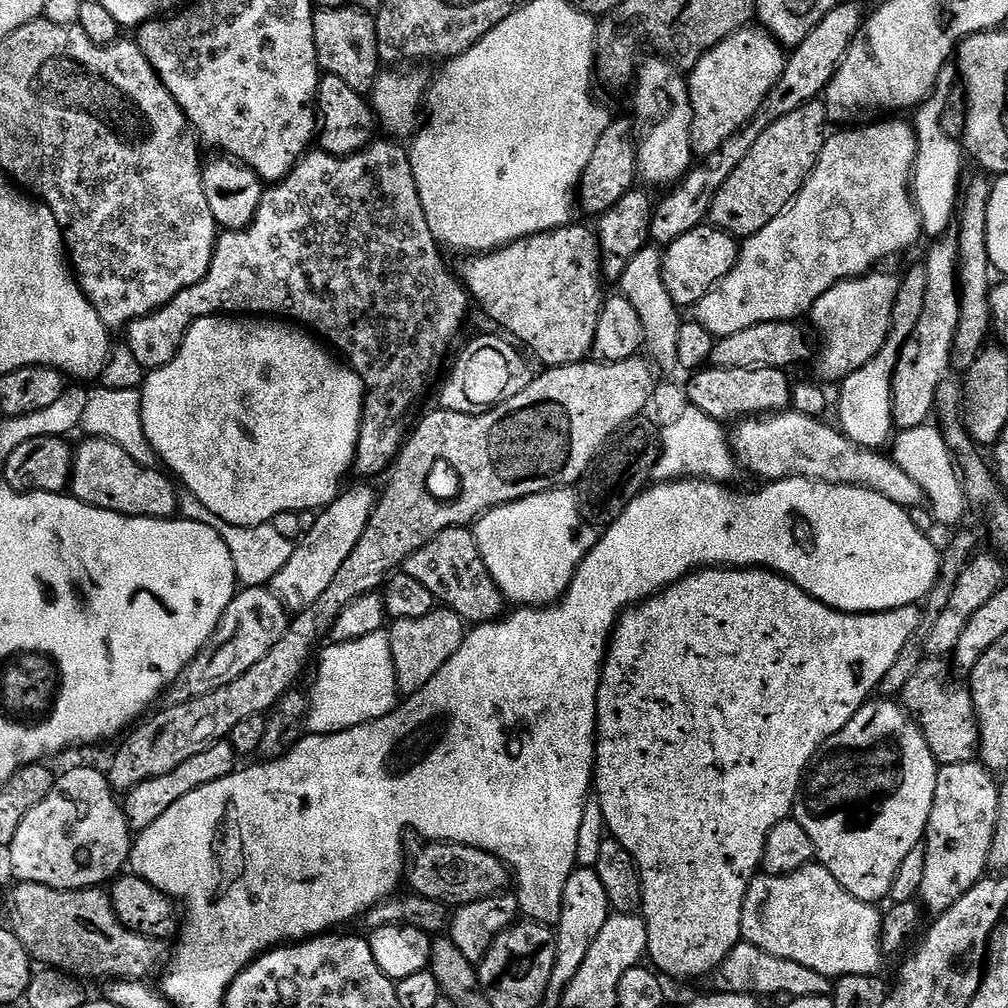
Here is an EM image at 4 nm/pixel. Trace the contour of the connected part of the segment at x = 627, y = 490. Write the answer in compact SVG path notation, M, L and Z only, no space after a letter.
M637 418L621 426L604 443L602 450L598 450L598 454L592 459L584 475L580 477L574 495L580 505L580 515L584 517L587 523L593 526L607 526L611 524L612 521L622 515L632 499L649 487L652 480L652 471L660 457L660 438L662 432L659 427L655 428L650 421L644 419Z

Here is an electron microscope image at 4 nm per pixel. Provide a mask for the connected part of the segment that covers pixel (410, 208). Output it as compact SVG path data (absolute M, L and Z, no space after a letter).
M377 139L375 142L369 142L367 145L365 145L363 149L361 149L360 152L354 152L349 156L331 156L330 153L321 152L319 150L312 150L309 151L307 154L301 156L296 166L290 171L288 171L288 175L285 176L283 180L273 183L271 186L265 187L264 197L262 198L262 202L258 206L258 214L254 214L254 222L250 222L250 226L246 226L245 228L243 228L242 230L238 230L237 232L229 232L227 230L224 230L219 233L216 242L216 249L214 250L214 254L212 255L212 261L210 262L210 270L206 274L206 278L202 278L202 282L198 282L194 286L190 286L186 290L182 290L178 294L174 294L174 298L170 298L170 302L166 302L158 310L154 310L150 314L146 314L145 316L143 316L142 318L138 318L134 322L130 322L126 329L126 335L128 335L128 339L126 339L126 345L128 346L130 353L134 354L135 361L138 362L138 365L140 365L140 367L145 370L155 370L169 364L170 361L175 358L176 351L180 349L180 344L186 338L186 334L190 330L190 326L194 326L194 322L196 320L201 320L202 318L206 318L207 316L223 316L225 314L259 314L261 317L264 318L291 318L293 321L295 321L297 325L303 326L305 329L311 330L313 333L315 333L317 337L323 338L325 341L332 340L333 345L331 344L331 347L335 349L337 353L344 352L345 357L343 356L343 359L347 361L353 372L356 372L360 375L360 379L363 380L365 386L364 413L362 414L362 418L360 419L360 437L358 438L358 446L356 447L356 462L354 465L355 475L360 475L357 476L360 478L372 478L368 476L376 476L379 474L379 472L384 471L384 473L387 473L389 469L391 469L392 462L396 459L396 455L400 452L401 447L406 439L406 428L404 432L404 419L407 418L408 411L410 411L411 408L415 406L416 399L418 399L419 396L423 394L424 387L426 387L428 384L428 375L430 375L431 372L435 370L436 363L438 363L439 360L443 358L444 351L446 351L448 348L448 343L450 343L451 340L459 334L460 327L462 327L464 324L464 315L466 315L468 312L468 304L470 305L470 297L463 283L461 283L461 281L457 279L457 277L454 275L453 269L451 272L451 270L448 269L446 265L444 265L443 254L445 255L445 253L442 251L441 245L436 243L434 234L430 230L430 222L426 222L426 214L422 210L422 198L418 194L418 186L414 182L414 174L412 173L412 158L409 149L405 147L405 145L404 148L402 145L400 145L403 143L393 142L391 139L388 139L389 141L378 140L379 139Z

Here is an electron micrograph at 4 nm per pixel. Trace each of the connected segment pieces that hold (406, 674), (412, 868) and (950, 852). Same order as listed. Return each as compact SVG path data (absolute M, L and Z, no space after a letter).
M437 606L430 614L422 614L422 618L406 618L392 620L387 629L390 638L390 654L394 658L396 686L401 693L411 694L422 690L442 666L462 646L466 635L466 621L451 608Z
M428 842L423 845L425 848L421 850L420 853L417 854L416 857L411 857L410 863L406 868L406 884L409 884L411 891L415 893L415 895L421 896L422 898L434 898L434 902L442 902L445 906L459 906L461 904L469 904L470 902L478 902L482 898L490 898L491 896L501 895L505 891L504 888L508 884L510 884L510 869L508 865L503 864L503 862L494 855L492 852L487 852L486 850L478 850L477 848L471 848L470 846L466 846L465 844L445 844L443 842Z
M945 764L937 771L934 806L928 819L926 839L923 841L926 850L926 871L922 873L922 890L919 899L923 907L932 914L945 912L962 894L966 894L979 880L985 879L989 871L988 855L990 842L994 842L994 826L998 822L998 802L1000 790L998 780L983 764Z

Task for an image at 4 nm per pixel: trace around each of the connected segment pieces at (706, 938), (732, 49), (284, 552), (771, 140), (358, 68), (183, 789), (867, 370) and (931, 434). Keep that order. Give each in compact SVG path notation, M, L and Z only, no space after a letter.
M702 568L698 572L692 572L689 576L684 576L677 584L672 584L669 588L659 592L657 596L651 596L625 611L621 615L616 628L612 632L612 639L608 645L608 655L604 657L604 668L600 671L600 685L598 686L598 702L596 703L596 766L594 769L594 796L600 801L602 814L607 831L611 839L618 841L627 852L632 855L632 861L636 864L640 872L640 889L644 895L642 901L642 919L648 927L648 950L647 955L652 956L651 963L665 977L668 976L704 976L715 973L719 969L720 963L728 957L730 950L741 943L742 925L744 922L744 899L748 884L761 871L764 863L764 851L766 850L766 838L778 822L789 819L793 815L797 799L800 795L801 787L806 779L806 773L820 748L834 734L841 732L858 714L858 710L864 704L867 704L870 697L879 689L882 678L886 678L886 670L894 666L894 658L902 654L902 646L910 642L912 636L917 635L920 628L921 609L915 604L907 604L901 608L894 608L891 612L839 612L837 608L826 606L818 602L806 590L802 590L794 582L790 582L784 576L779 576L777 572L769 572L767 568Z
M759 26L741 28L714 46L690 69L687 77L692 103L692 147L700 158L719 152L722 142L751 121L766 94L782 78L785 49Z
M185 491L180 497L179 515L186 520L193 520L202 526L210 526L226 542L226 550L230 550L230 558L234 558L234 570L237 581L245 588L263 588L271 585L272 579L290 562L290 554L294 554L296 544L290 538L285 538L283 534L278 534L271 524L259 524L258 526L234 526L230 522L222 522L218 514L210 514L194 498L194 494Z
M823 103L803 104L798 110L778 118L754 142L750 154L742 158L738 170L726 178L722 190L712 203L710 220L715 227L731 232L737 238L747 238L762 230L790 203L808 181L816 158L822 154L826 139L826 113Z
M320 8L313 11L316 60L329 76L342 78L346 86L361 94L371 93L382 71L376 21L363 8Z
M219 740L214 746L210 746L210 750L202 750L202 754L194 754L194 758L182 762L182 766L170 770L170 774L162 774L162 778L150 778L146 782L134 786L122 800L128 827L136 834L144 832L150 826L154 826L154 822L158 822L158 818L162 818L162 814L166 814L166 810L170 810L170 806L174 806L174 802L186 798L186 794L190 794L190 790L198 790L198 786L218 782L231 772L237 771L237 768L236 751L227 740Z
M916 266L908 273L903 273L898 298L894 298L892 328L883 348L872 360L849 373L839 385L840 421L838 421L838 427L845 436L861 444L863 448L879 449L893 439L892 371L896 365L896 357L901 343L907 340L909 334L914 330L914 326L918 326L918 318L922 318L922 306L925 302L926 270L922 266Z
M935 423L897 431L890 444L890 455L895 464L902 466L902 470L906 470L906 474L910 474L910 478L922 486L927 503L932 503L942 523L956 524L963 518L964 511L969 511L970 505L964 497L964 481L958 461L950 446L946 446L946 438Z

